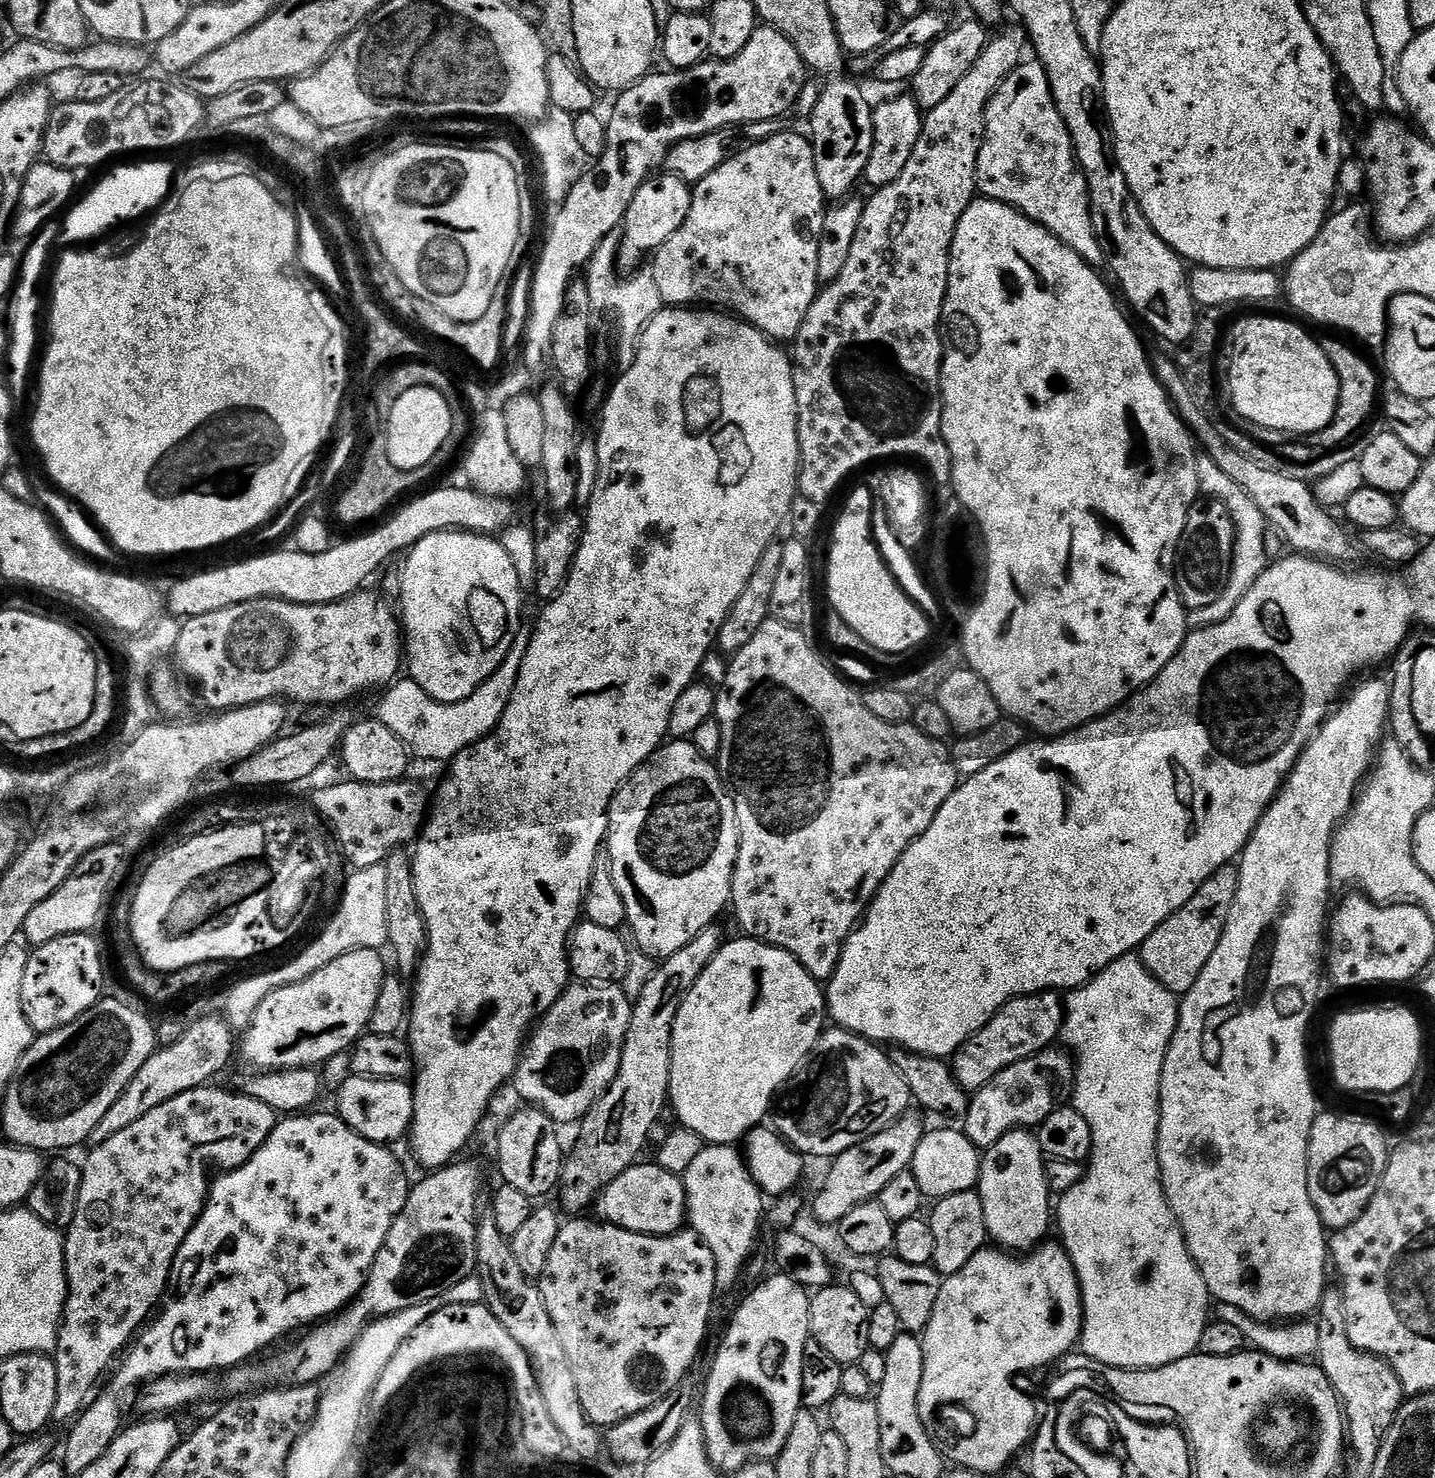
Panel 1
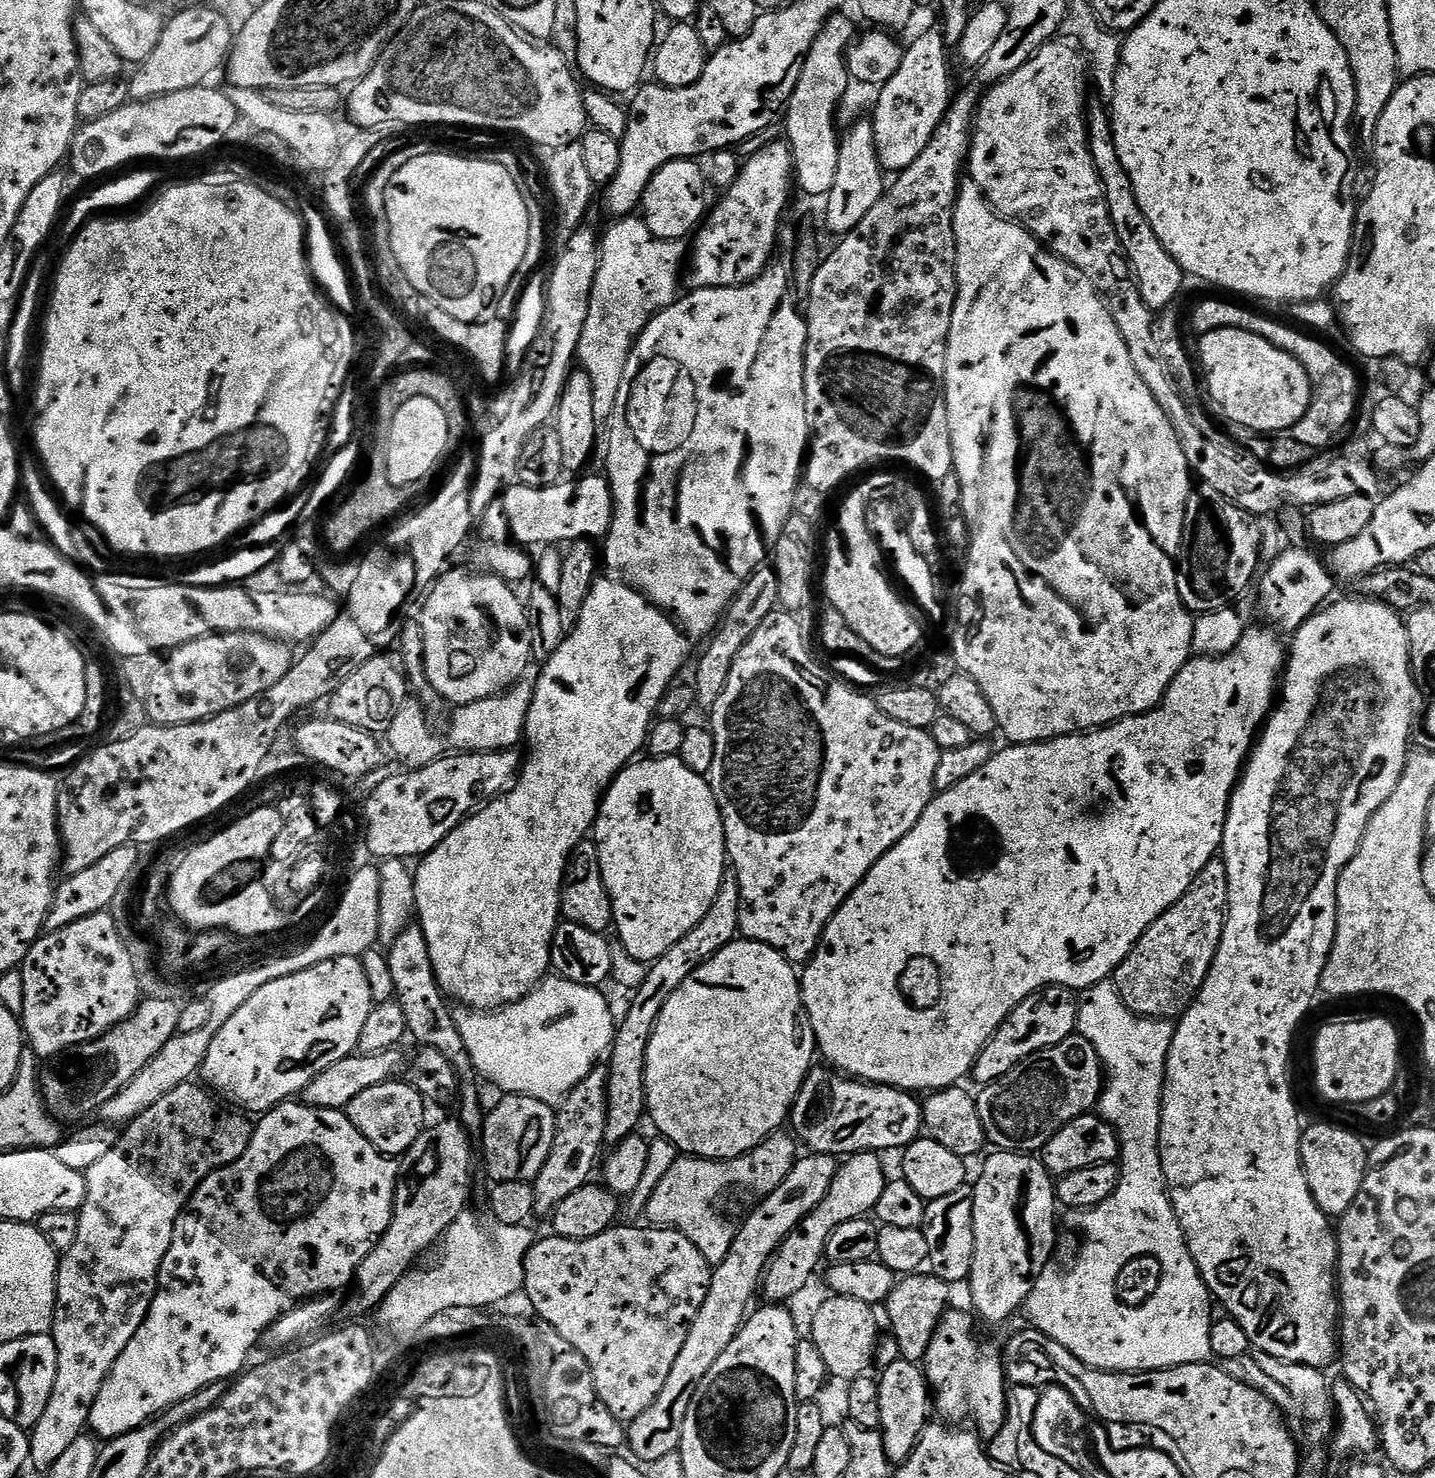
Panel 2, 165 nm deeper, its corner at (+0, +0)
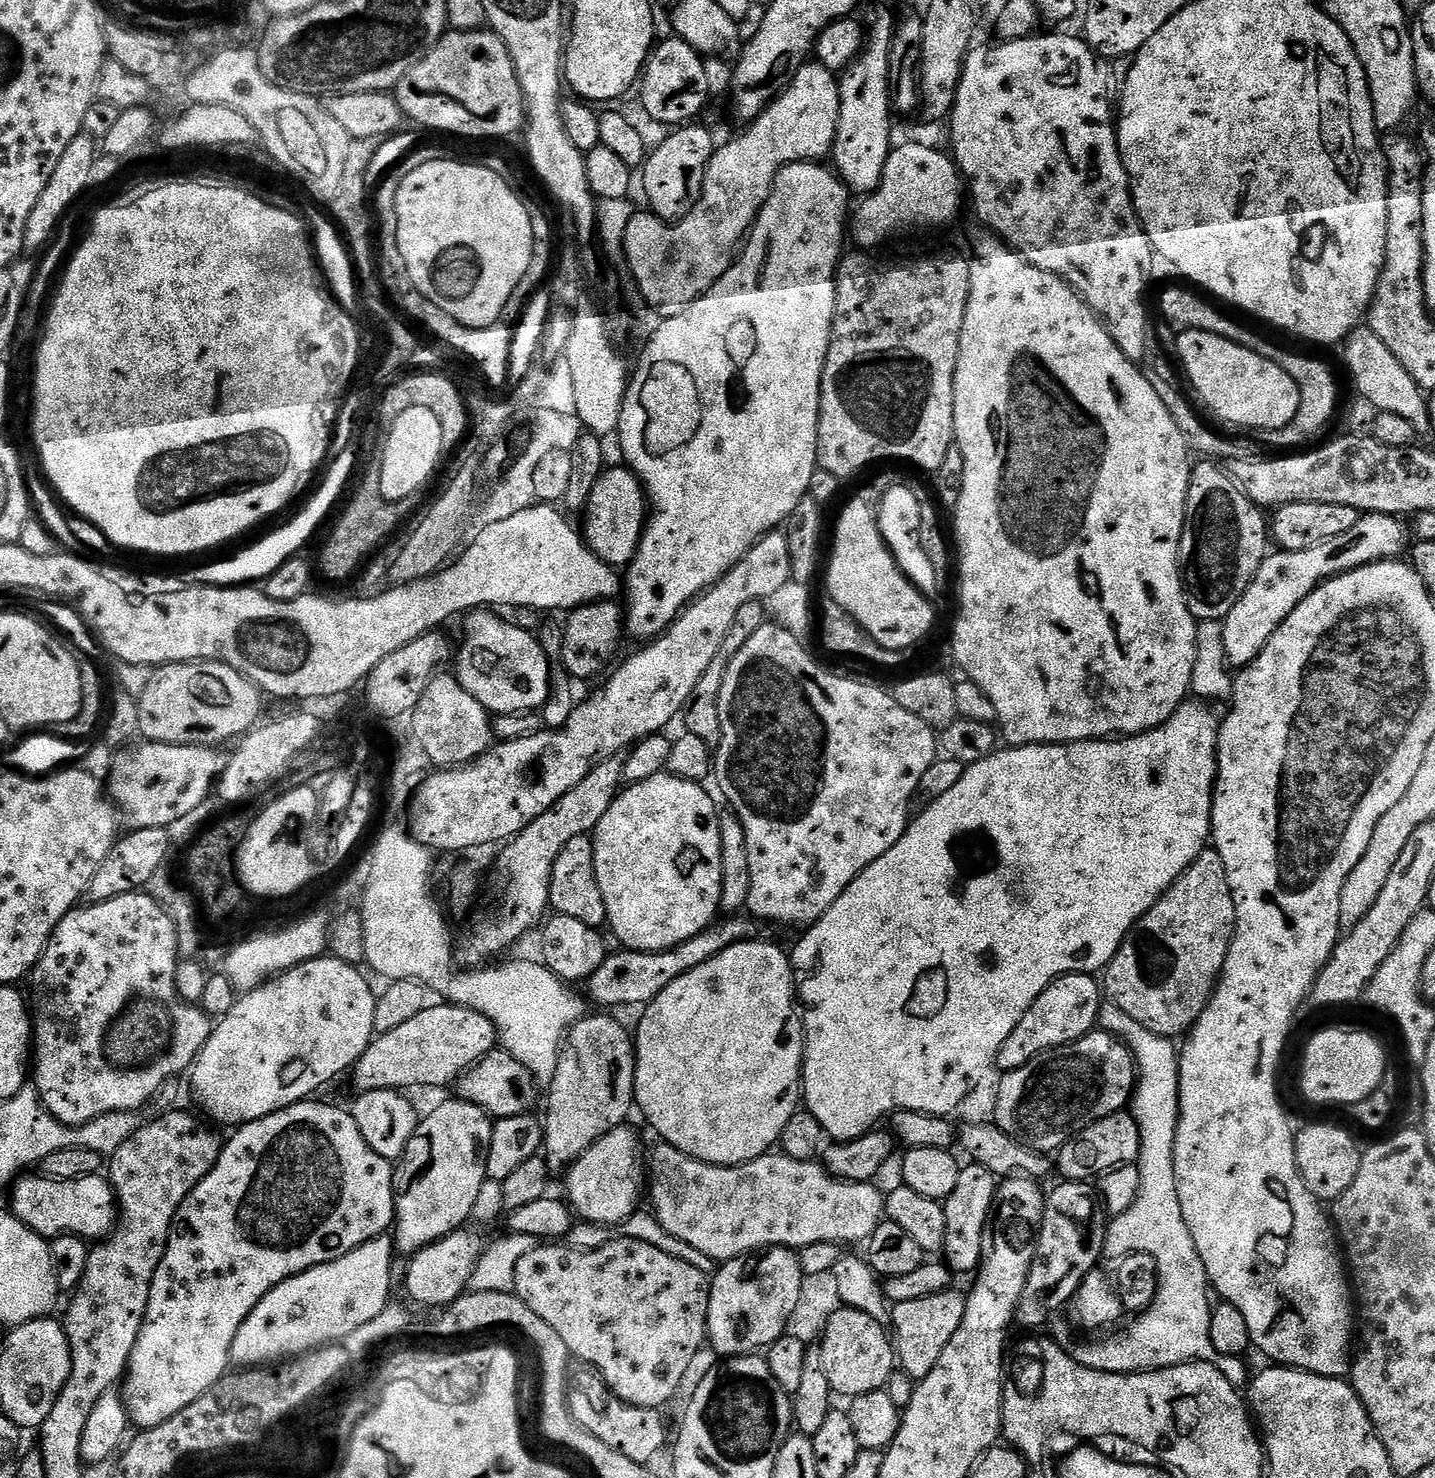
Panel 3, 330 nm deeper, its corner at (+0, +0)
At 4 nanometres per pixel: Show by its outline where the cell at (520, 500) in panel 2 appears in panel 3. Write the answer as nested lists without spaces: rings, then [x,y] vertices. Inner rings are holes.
[[[609,467],[598,478],[588,499],[588,507],[582,513],[582,519],[584,519],[582,539],[588,545],[589,550],[600,560],[613,566],[627,566],[636,557],[640,535],[644,533],[646,493],[644,485],[633,474],[631,468],[619,467]]]

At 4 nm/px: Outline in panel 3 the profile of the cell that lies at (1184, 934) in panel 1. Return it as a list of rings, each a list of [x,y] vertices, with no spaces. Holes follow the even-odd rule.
[[[1205,850],[1201,852],[1196,861],[1194,861],[1183,874],[1162,893],[1154,907],[1152,907],[1152,909],[1136,923],[1136,927],[1129,932],[1128,937],[1122,942],[1118,954],[1114,954],[1114,958],[1109,962],[1108,967],[1103,969],[1103,995],[1107,997],[1114,1006],[1118,1006],[1118,1010],[1122,1010],[1125,1014],[1130,1014],[1130,1018],[1134,1018],[1134,1022],[1139,1022],[1142,1026],[1146,1026],[1146,1030],[1154,1030],[1154,1034],[1169,1038],[1177,1038],[1176,1036],[1180,1035],[1180,1037],[1183,1037],[1192,1031],[1192,1027],[1198,1022],[1202,1010],[1206,1010],[1208,999],[1212,997],[1212,992],[1216,989],[1216,982],[1220,979],[1220,972],[1224,969],[1226,954],[1230,950],[1230,942],[1235,932],[1236,907],[1234,906],[1232,891],[1230,890],[1230,882],[1226,878],[1226,866],[1215,850]]]

